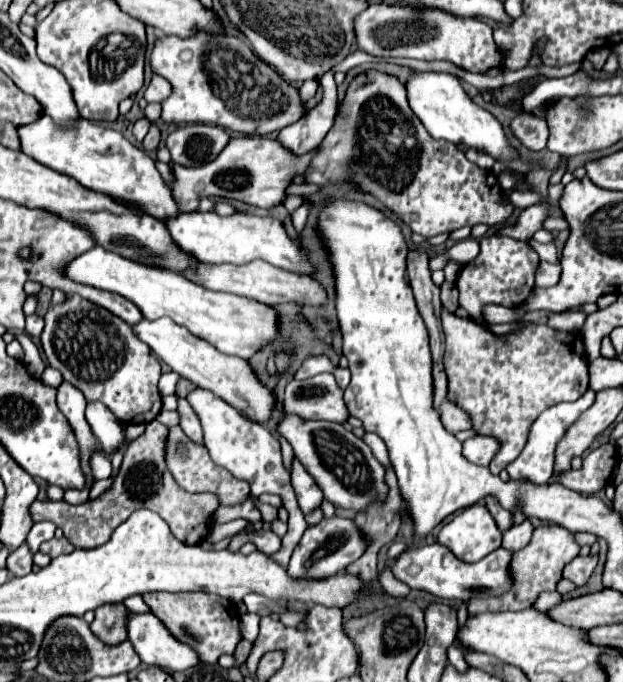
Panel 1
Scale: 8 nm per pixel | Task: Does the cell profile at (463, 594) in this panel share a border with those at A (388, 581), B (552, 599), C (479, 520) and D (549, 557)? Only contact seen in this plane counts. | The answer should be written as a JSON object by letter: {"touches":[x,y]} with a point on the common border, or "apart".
{"A":{"touches":[396,578]},"B":"apart","C":{"touches":[466,561]},"D":{"touches":[506,590]}}

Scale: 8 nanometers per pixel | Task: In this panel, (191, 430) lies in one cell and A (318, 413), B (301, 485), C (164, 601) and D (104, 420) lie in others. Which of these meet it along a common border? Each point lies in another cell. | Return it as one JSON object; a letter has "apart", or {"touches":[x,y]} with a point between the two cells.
{"A":"apart","B":"apart","C":"apart","D":"apart"}

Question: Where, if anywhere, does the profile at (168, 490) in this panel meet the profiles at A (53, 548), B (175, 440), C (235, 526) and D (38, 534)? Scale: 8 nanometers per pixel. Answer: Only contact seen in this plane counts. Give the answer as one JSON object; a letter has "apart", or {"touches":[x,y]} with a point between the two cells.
{"A":{"touches":[69,542]},"B":{"touches":[176,480]},"C":{"touches":[208,531]},"D":{"touches":[47,520]}}

